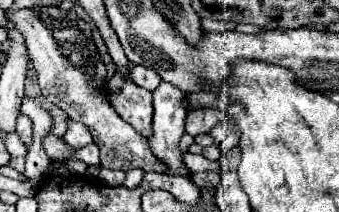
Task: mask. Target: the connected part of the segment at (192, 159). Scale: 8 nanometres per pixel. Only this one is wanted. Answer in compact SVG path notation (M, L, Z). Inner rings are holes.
M185 153L185 155L183 155L183 161L185 161L185 165L187 165L187 169L189 169L191 173L197 173L197 171L211 171L211 169L219 171L219 169L221 169L217 161L209 161L209 159L205 159L203 155Z

